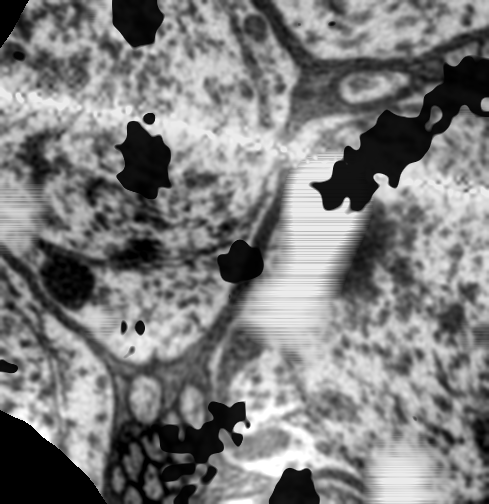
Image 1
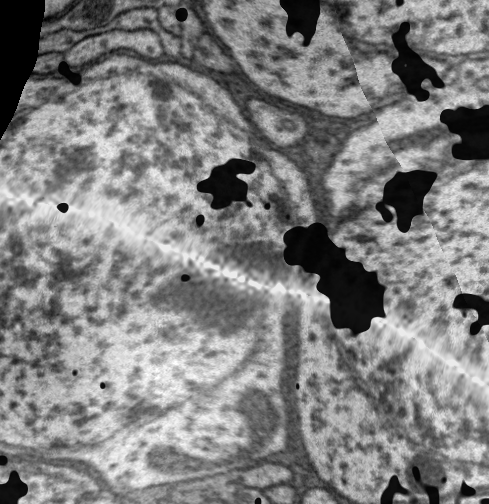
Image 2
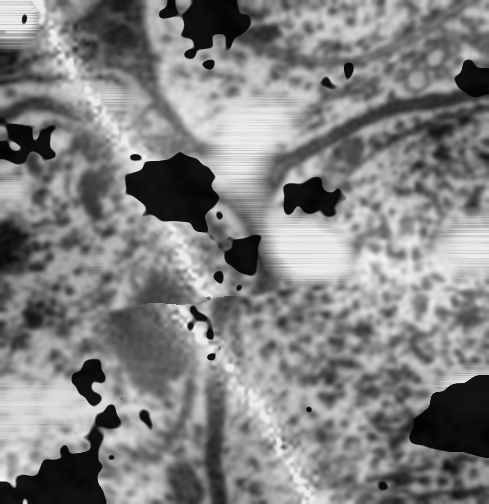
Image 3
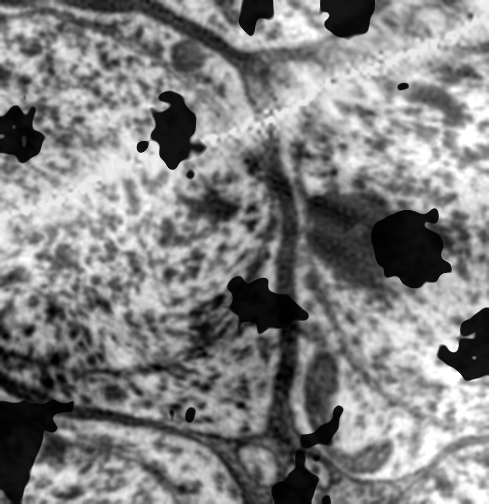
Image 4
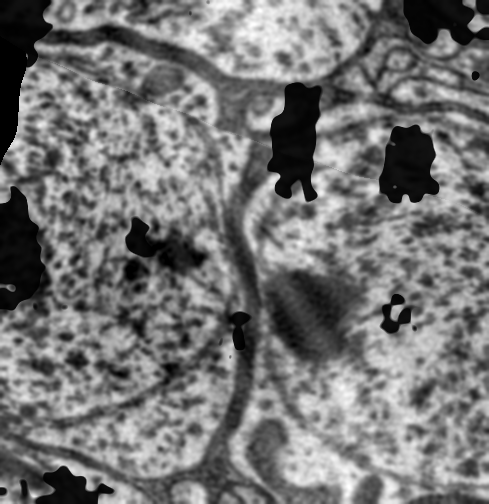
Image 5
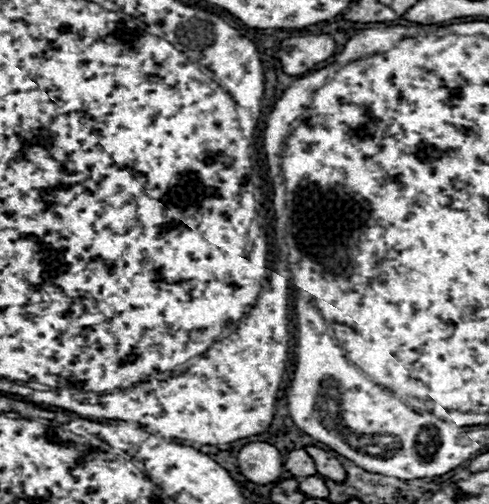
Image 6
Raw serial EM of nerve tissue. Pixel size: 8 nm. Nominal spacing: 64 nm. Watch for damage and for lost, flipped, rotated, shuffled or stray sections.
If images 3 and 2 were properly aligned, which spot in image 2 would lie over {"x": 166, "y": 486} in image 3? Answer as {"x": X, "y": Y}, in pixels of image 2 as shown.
{"x": 234, "y": 412}

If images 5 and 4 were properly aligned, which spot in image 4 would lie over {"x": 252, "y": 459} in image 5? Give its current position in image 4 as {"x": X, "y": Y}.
{"x": 313, "y": 423}

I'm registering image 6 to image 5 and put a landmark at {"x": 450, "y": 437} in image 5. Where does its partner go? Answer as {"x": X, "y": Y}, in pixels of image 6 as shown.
{"x": 481, "y": 364}

